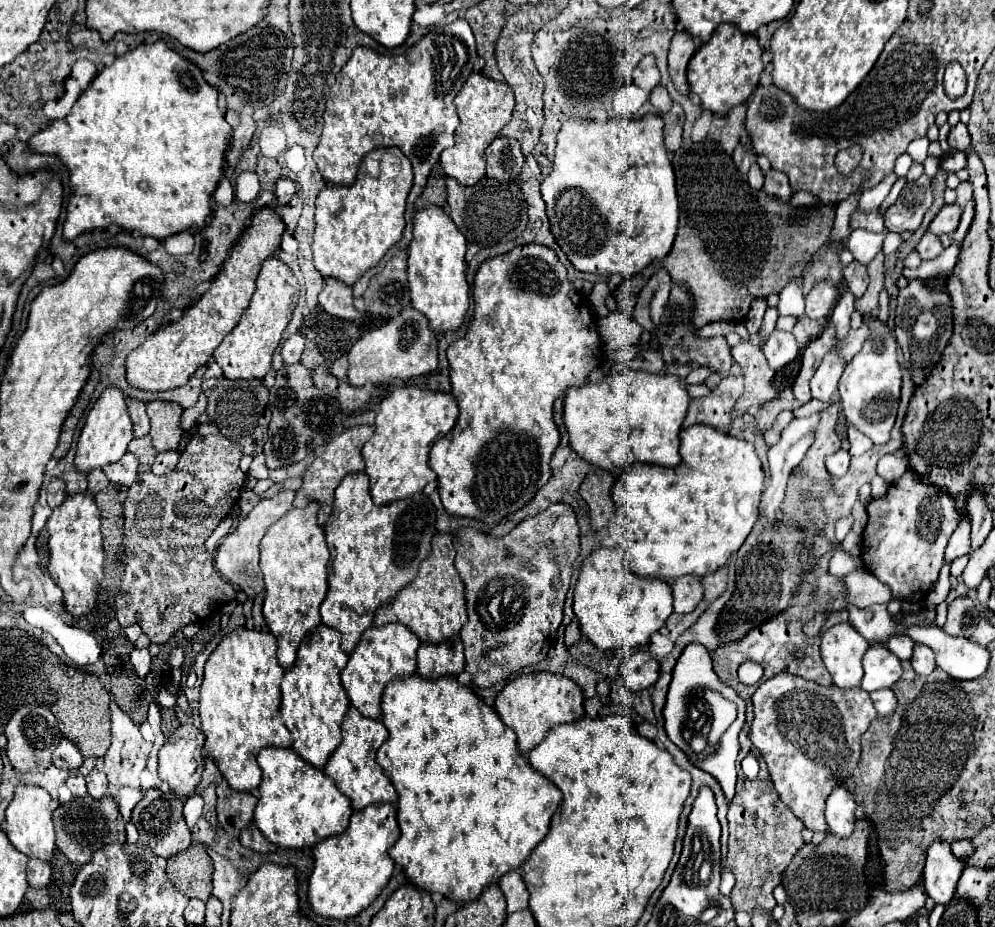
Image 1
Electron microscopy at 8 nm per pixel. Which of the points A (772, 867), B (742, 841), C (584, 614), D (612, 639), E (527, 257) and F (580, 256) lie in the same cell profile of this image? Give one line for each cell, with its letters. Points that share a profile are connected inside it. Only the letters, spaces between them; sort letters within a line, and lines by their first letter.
A B
C D
E
F

